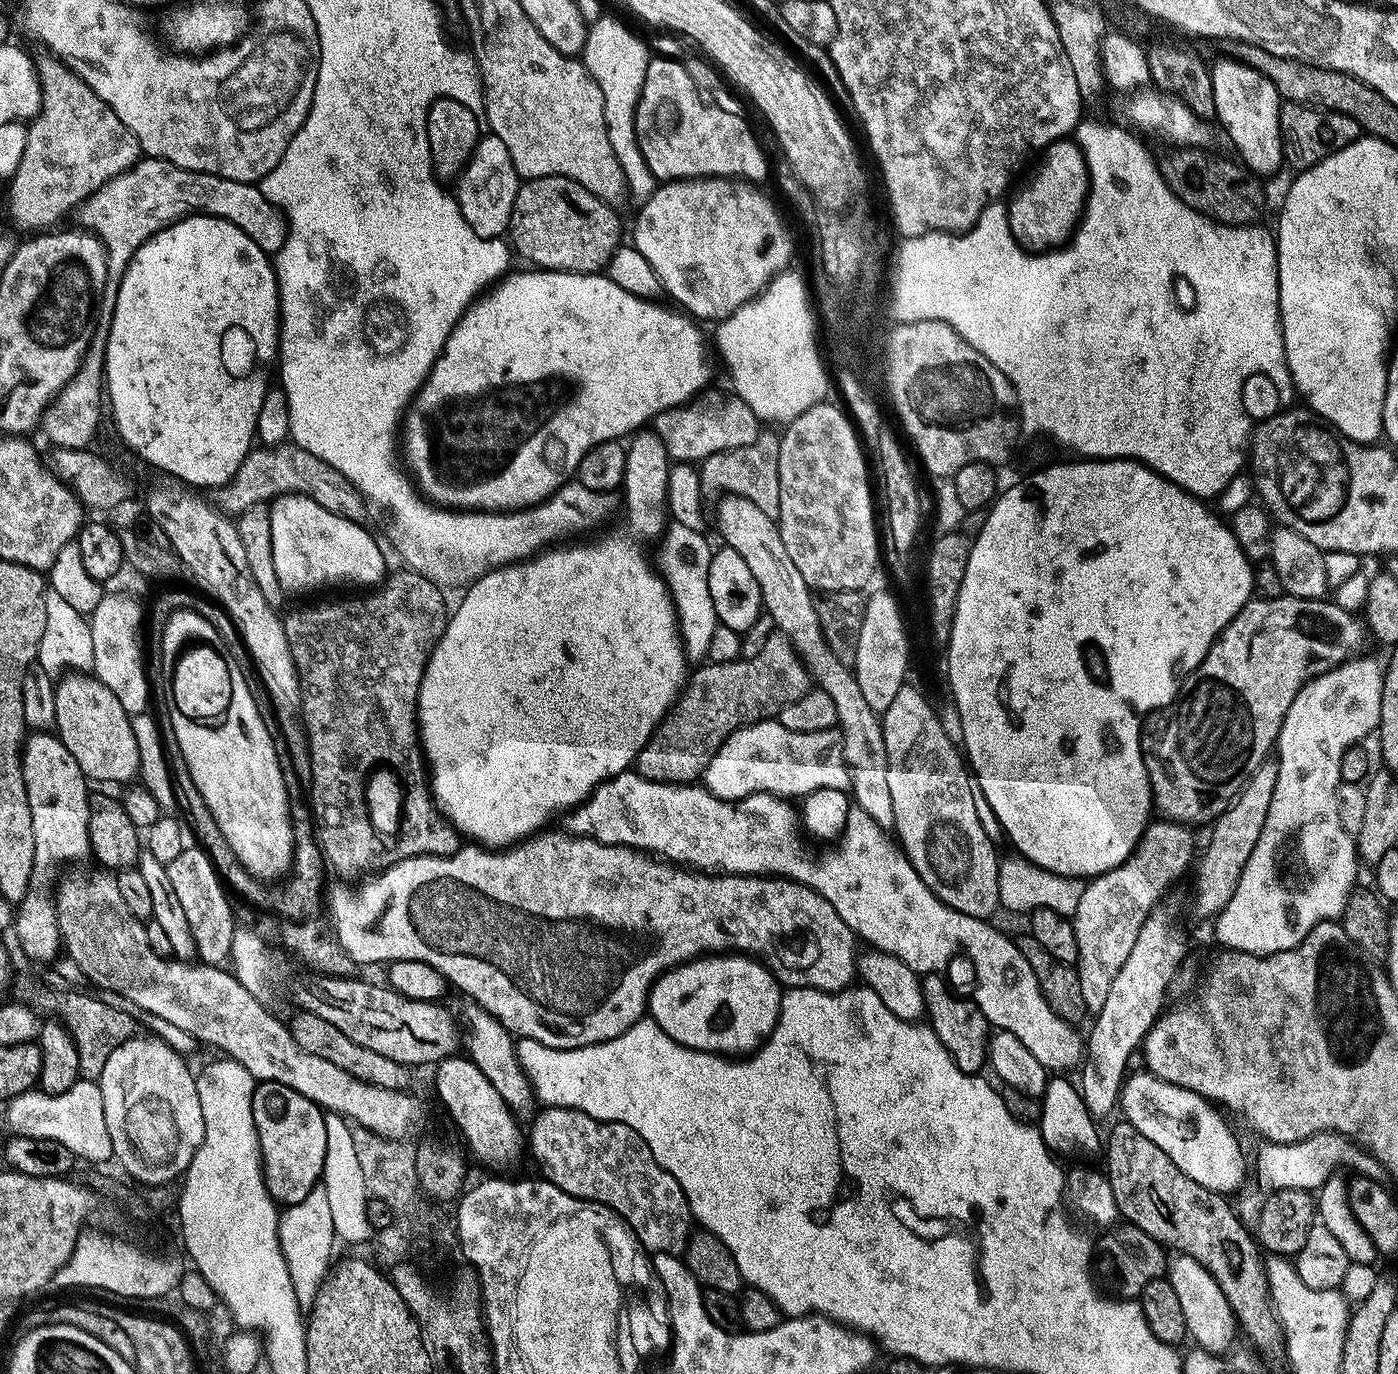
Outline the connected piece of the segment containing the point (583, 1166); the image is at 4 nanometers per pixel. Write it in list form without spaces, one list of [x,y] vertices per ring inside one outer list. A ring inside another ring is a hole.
[[[545,1107],[532,1124],[532,1133],[526,1140],[532,1143],[536,1160],[544,1164],[546,1178],[566,1194],[579,1200],[589,1200],[601,1208],[609,1208],[628,1225],[631,1235],[648,1254],[670,1254],[679,1257],[688,1247],[688,1238],[694,1231],[694,1217],[682,1186],[650,1154],[650,1146],[622,1122],[590,1118],[581,1108]]]

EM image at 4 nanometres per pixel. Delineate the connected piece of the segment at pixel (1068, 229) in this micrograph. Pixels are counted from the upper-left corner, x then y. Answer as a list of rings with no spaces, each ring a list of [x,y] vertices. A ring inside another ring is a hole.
[[[1075,139],[1055,140],[1039,153],[1036,165],[1028,172],[1028,177],[1011,193],[1012,201],[1007,201],[1008,225],[1019,244],[1028,250],[1051,250],[1063,245],[1076,230],[1088,203],[1088,167],[1084,161],[1084,152]]]

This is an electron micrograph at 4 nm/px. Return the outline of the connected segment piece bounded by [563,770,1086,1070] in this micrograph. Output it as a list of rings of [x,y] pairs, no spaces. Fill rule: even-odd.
[[[625,770],[619,772],[617,776],[610,780],[605,780],[595,792],[590,793],[586,800],[576,805],[563,817],[564,824],[569,833],[574,836],[589,836],[591,840],[597,840],[603,844],[621,844],[624,848],[634,848],[645,854],[651,854],[657,858],[663,858],[671,863],[687,866],[693,870],[703,870],[709,874],[739,874],[742,876],[755,876],[757,874],[767,874],[772,878],[787,878],[796,881],[797,884],[805,884],[807,888],[812,888],[819,896],[826,898],[826,902],[830,902],[830,906],[834,906],[834,910],[838,910],[838,918],[842,918],[842,922],[846,922],[846,926],[850,926],[850,930],[855,932],[861,941],[864,940],[865,945],[871,946],[877,952],[885,952],[894,958],[898,958],[902,962],[906,962],[910,966],[910,970],[914,970],[918,974],[940,974],[945,970],[944,967],[948,964],[948,959],[951,958],[955,952],[961,952],[966,959],[972,963],[972,972],[976,975],[976,989],[970,992],[971,999],[976,1001],[978,1010],[982,1010],[982,1014],[989,1022],[993,1029],[1001,1032],[1009,1032],[1014,1034],[1014,1038],[1018,1038],[1018,1042],[1022,1042],[1022,1046],[1026,1046],[1026,1050],[1030,1050],[1030,1054],[1034,1054],[1034,1058],[1038,1058],[1038,1062],[1042,1062],[1042,1066],[1049,1070],[1055,1068],[1072,1068],[1079,1062],[1080,1058],[1086,1052],[1086,1040],[1083,1035],[1079,1036],[1076,1033],[1077,1029],[1071,1024],[1067,1024],[1065,1020],[1058,1014],[1054,1014],[1054,1010],[1050,1006],[1050,1002],[1046,1002],[1046,998],[1040,989],[1038,978],[1034,974],[1034,966],[1030,966],[1030,962],[1026,962],[1026,954],[1022,954],[1019,943],[1015,939],[1011,940],[1004,932],[999,932],[998,929],[992,925],[988,920],[979,920],[973,916],[962,914],[958,910],[954,910],[950,906],[942,903],[936,895],[932,893],[926,886],[926,882],[922,882],[922,878],[918,878],[918,874],[914,870],[914,866],[908,861],[907,856],[894,843],[893,837],[889,835],[885,829],[878,826],[878,822],[874,822],[874,818],[870,818],[870,814],[866,814],[866,810],[852,806],[848,809],[848,817],[844,823],[844,830],[840,833],[834,846],[829,852],[824,852],[821,856],[815,856],[812,852],[807,852],[804,849],[804,844],[800,841],[802,837],[802,824],[798,819],[798,812],[791,808],[787,799],[771,796],[768,792],[759,792],[758,794],[750,794],[741,800],[720,800],[714,793],[708,791],[703,786],[687,786],[687,785],[672,785],[659,784],[656,780],[646,780],[641,776],[637,776],[635,771]]]

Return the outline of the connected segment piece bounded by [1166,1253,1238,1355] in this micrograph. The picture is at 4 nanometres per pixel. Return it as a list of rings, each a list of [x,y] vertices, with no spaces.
[[[1175,1253],[1169,1257],[1166,1279],[1171,1282],[1174,1294],[1181,1303],[1191,1339],[1194,1338],[1203,1351],[1216,1355],[1227,1353],[1233,1347],[1235,1334],[1238,1334],[1238,1323],[1222,1288],[1214,1281],[1210,1272],[1189,1255]]]

